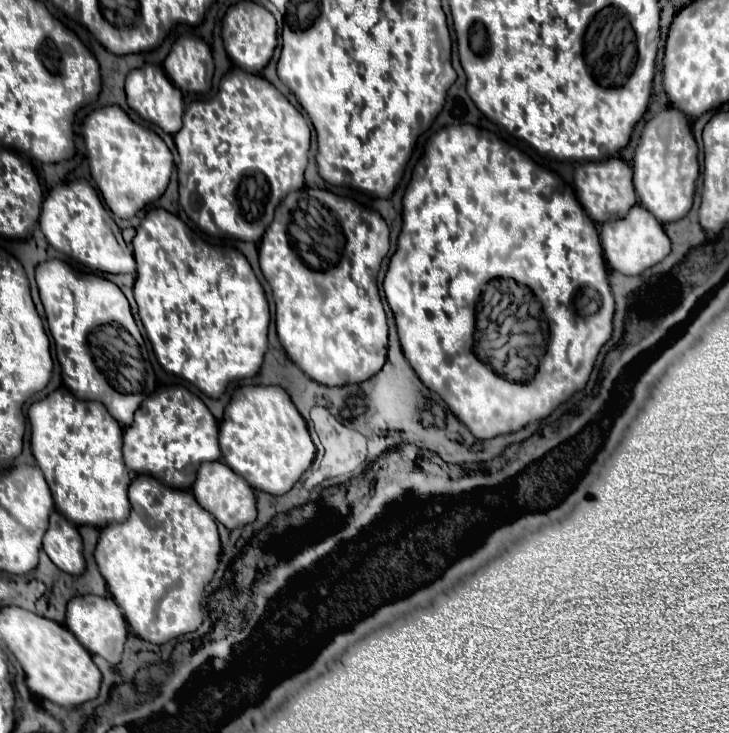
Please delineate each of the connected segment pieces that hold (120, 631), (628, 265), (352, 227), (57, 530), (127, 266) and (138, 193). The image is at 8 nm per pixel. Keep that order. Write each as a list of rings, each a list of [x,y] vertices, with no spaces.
[[[96,594],[74,596],[68,602],[68,612],[66,612],[64,624],[90,654],[100,654],[112,664],[120,662],[124,642],[126,642],[126,636],[128,636],[128,624],[126,624],[126,618],[122,614],[120,606],[116,606],[116,602],[110,596],[108,598],[96,596]]]
[[[636,204],[624,218],[616,218],[612,222],[604,222],[600,226],[600,244],[604,250],[604,258],[612,270],[618,270],[626,276],[636,276],[646,268],[664,260],[670,252],[670,238],[666,236],[662,224],[644,210],[644,206]]]
[[[300,188],[294,190],[292,194],[288,194],[288,198],[284,198],[284,202],[280,202],[280,206],[276,208],[272,226],[268,226],[268,230],[264,232],[264,238],[258,244],[258,254],[260,254],[260,270],[264,274],[264,278],[268,280],[270,288],[272,288],[272,296],[276,302],[276,334],[278,340],[282,344],[282,348],[286,350],[286,354],[290,356],[290,360],[294,364],[298,364],[302,368],[304,374],[308,374],[312,380],[326,384],[326,386],[344,386],[344,384],[354,384],[354,382],[364,382],[370,376],[374,376],[386,362],[386,350],[388,350],[388,326],[386,326],[386,314],[378,296],[378,286],[376,286],[376,274],[380,270],[382,258],[386,256],[390,248],[390,230],[388,224],[384,222],[384,218],[372,210],[366,212],[364,208],[360,208],[358,204],[354,204],[348,198],[342,198],[330,190],[324,188]]]
[[[60,512],[50,514],[50,526],[44,534],[44,552],[50,560],[68,574],[82,574],[84,572],[84,558],[82,558],[82,538],[78,526],[66,520]]]
[[[74,180],[74,182],[62,182],[54,186],[44,204],[40,214],[40,230],[44,232],[46,240],[66,256],[82,262],[86,268],[94,272],[130,272],[136,274],[136,262],[132,256],[132,250],[122,238],[122,232],[114,224],[114,220],[108,218],[108,212],[104,204],[98,198],[98,192],[90,186],[88,180]]]
[[[118,104],[92,110],[80,124],[88,152],[90,174],[106,206],[120,218],[132,218],[140,208],[160,198],[170,182],[172,152],[154,132],[134,122]]]

